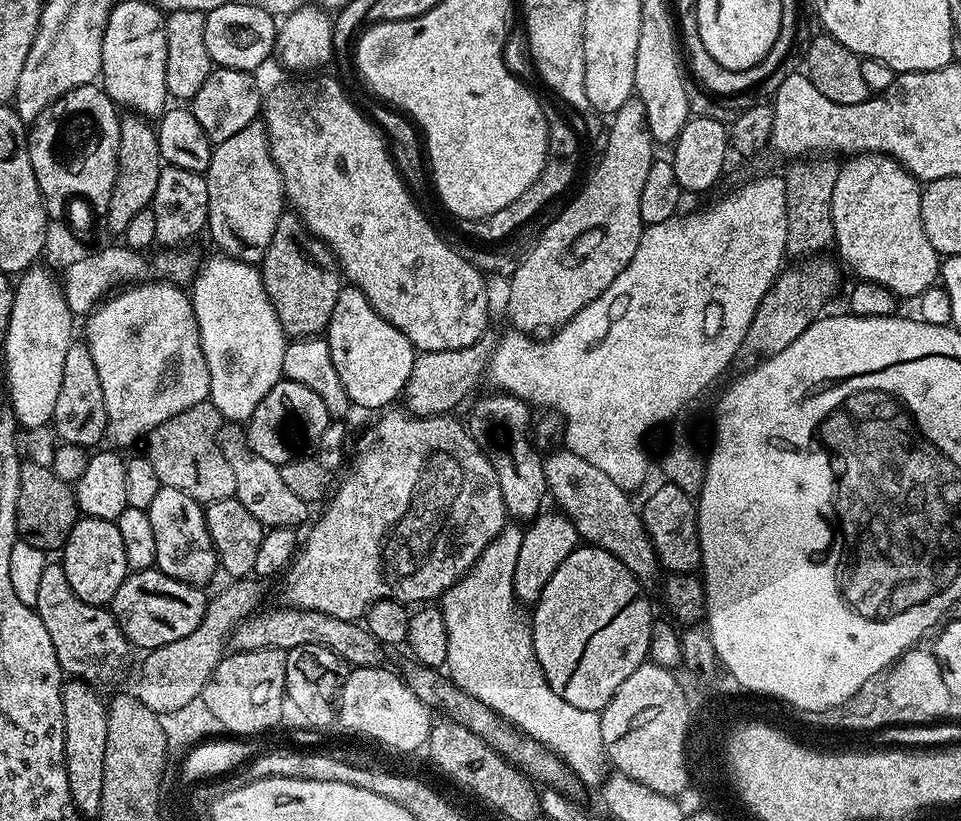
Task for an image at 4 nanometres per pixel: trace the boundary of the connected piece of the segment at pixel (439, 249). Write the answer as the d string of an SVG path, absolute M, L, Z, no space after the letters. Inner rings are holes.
M313 75L313 80L276 84L269 92L267 89L262 100L264 135L268 137L268 150L284 183L291 211L293 208L301 222L318 239L328 243L329 250L340 263L343 279L366 297L380 317L404 334L417 353L462 350L478 343L490 328L485 273L472 265L467 255L459 256L432 229L423 210L412 201L409 185L400 175L377 125L348 101L338 81L318 75ZM280 156L352 156L352 172L348 172L348 180L332 180L332 176L340 176L340 172L324 172L328 180L320 180L320 172L308 172L308 176L296 176L296 180L292 180L292 176L288 176L288 160L280 160Z

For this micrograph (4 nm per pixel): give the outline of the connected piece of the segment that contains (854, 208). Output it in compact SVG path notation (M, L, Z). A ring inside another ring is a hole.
M867 150L849 155L845 160L848 161L836 172L832 199L834 244L840 247L843 263L848 263L860 280L878 282L902 298L919 298L927 288L937 283L942 263L942 256L934 250L934 246L930 246L930 238L926 238L926 230L922 226L921 181L899 160L883 152Z

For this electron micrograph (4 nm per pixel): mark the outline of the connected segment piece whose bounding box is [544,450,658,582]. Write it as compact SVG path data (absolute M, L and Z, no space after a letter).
M559 450L551 455L544 465L544 473L548 479L551 499L556 499L556 504L560 507L557 509L572 521L577 537L589 545L604 548L610 554L614 554L614 558L621 560L636 577L648 582L648 579L655 574L656 568L658 569L658 561L654 546L644 529L641 513L637 505L636 508L632 505L633 497L619 488L615 480L604 476L602 470L598 470L598 466L590 466L590 462L578 458L576 454L567 450Z

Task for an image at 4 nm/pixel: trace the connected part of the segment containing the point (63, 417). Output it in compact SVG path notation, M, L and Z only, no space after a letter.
M74 342L66 350L66 362L62 366L62 390L58 394L58 406L54 406L52 424L59 439L66 444L77 444L91 449L100 439L105 439L108 430L108 410L102 378L98 374L96 358L84 342Z

